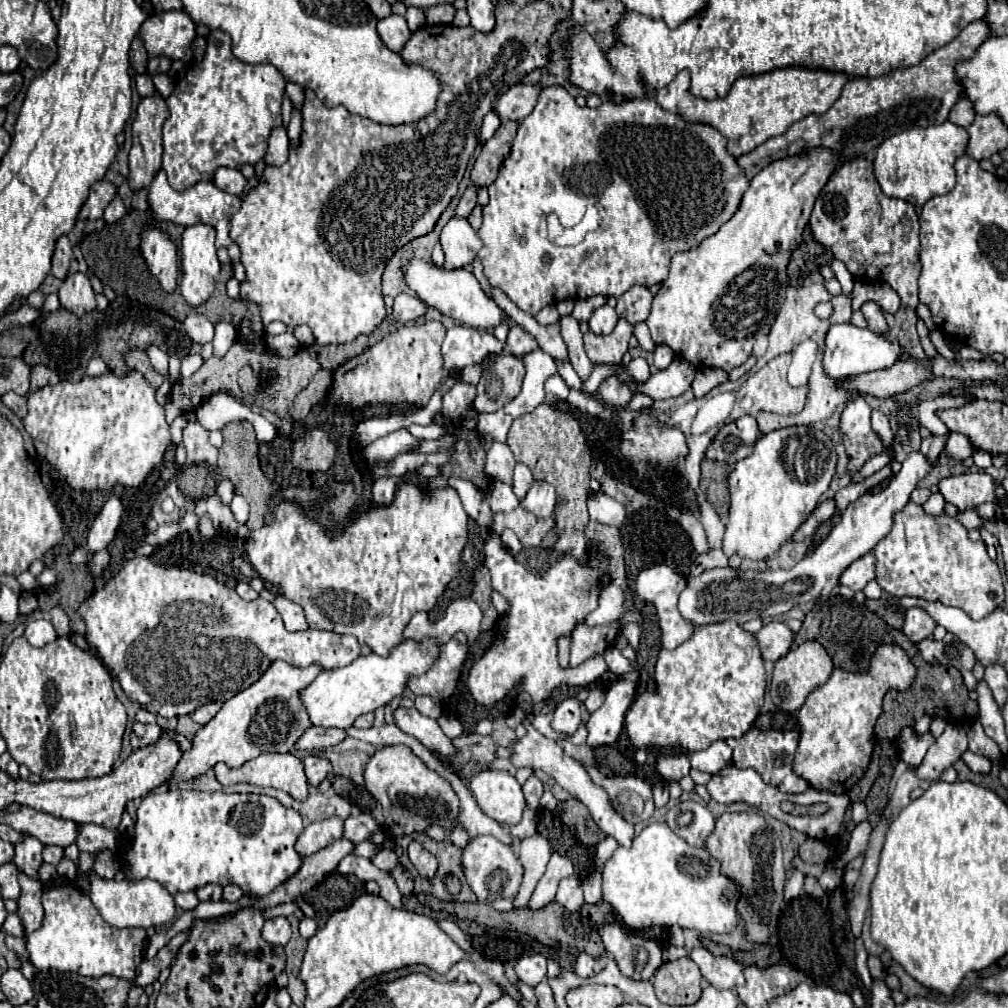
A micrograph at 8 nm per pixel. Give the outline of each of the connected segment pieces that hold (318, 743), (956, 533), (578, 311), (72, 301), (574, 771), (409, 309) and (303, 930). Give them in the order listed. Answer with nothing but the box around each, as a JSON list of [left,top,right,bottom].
[[297,727,347,749],[875,503,1003,619],[571,295,607,321],[59,273,95,317],[509,723,635,847],[393,295,425,323],[299,916,318,939]]

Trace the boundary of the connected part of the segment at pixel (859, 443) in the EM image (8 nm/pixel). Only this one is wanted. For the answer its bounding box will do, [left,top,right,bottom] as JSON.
[841,395,883,475]

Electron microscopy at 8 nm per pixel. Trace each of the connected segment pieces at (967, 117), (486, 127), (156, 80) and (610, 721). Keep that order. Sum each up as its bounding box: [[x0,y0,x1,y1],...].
[[949,97,977,129],[481,109,501,141],[153,74,174,99],[587,665,639,747]]

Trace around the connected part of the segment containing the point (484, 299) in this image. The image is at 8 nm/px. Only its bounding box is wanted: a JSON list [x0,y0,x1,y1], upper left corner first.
[405,259,507,329]

